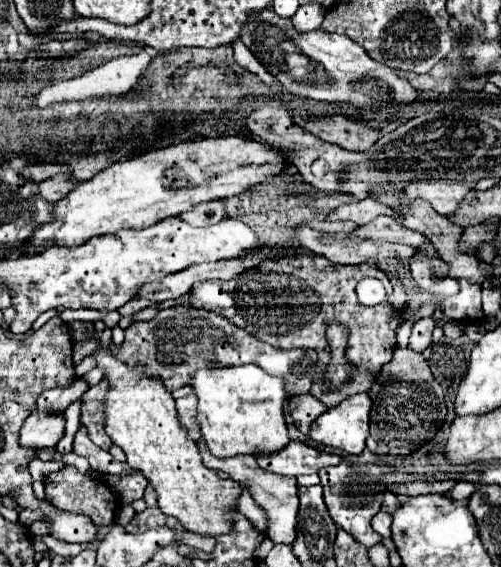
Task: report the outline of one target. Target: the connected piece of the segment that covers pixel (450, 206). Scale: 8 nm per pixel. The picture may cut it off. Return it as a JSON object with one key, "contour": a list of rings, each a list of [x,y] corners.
{"contour":[[[415,181],[403,187],[403,199],[399,199],[399,203],[411,205],[415,199],[425,199],[439,215],[451,215],[467,193],[469,187],[463,183]]]}

